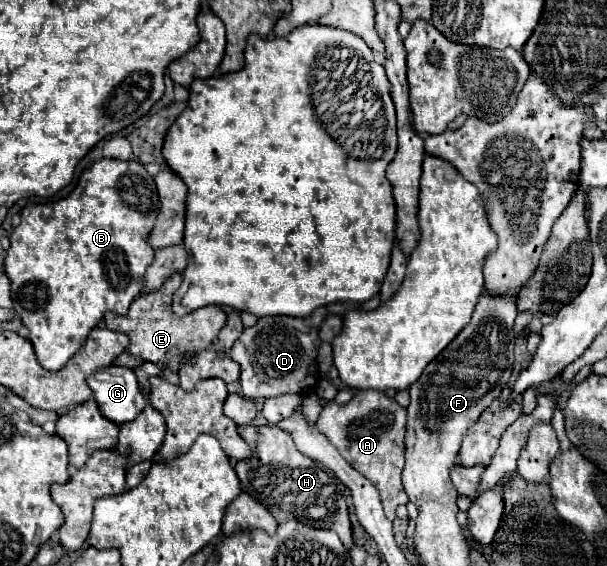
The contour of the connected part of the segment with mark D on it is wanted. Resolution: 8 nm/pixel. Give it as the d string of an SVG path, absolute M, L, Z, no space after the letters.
M322 308L310 316L310 320L298 320L294 316L266 316L258 318L258 322L250 328L244 328L238 344L234 344L230 356L240 364L240 386L246 398L268 398L280 394L302 394L316 386L318 382L318 366L316 354L320 346L318 330L322 326Z

